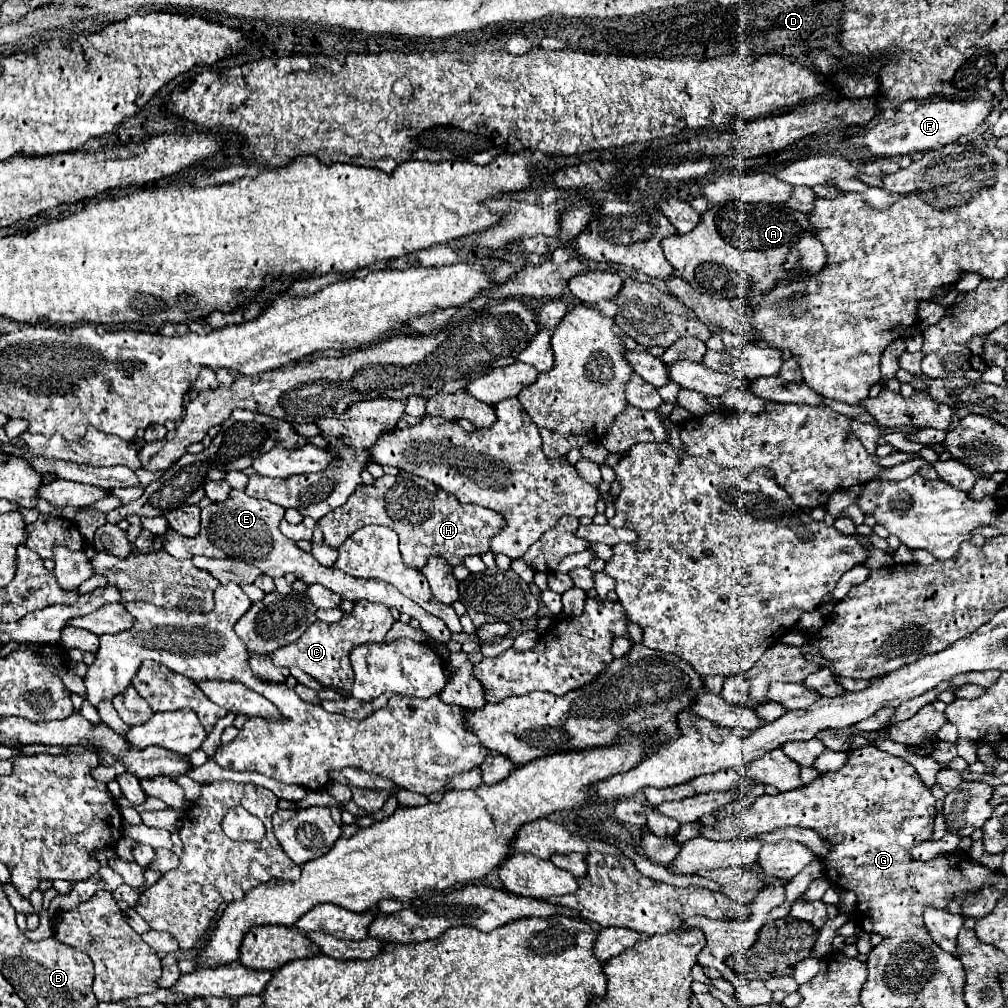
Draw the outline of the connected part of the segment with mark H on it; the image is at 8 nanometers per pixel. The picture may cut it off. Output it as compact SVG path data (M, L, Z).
M408 472L376 478L372 486L360 484L346 504L318 520L324 542L330 548L338 548L354 530L366 524L392 528L400 538L404 564L416 570L422 570L430 556L440 556L450 566L462 564L462 560L470 554L482 556L490 552L492 536L504 528L502 514L492 514L492 510L476 504L460 504L446 490L440 490L432 482Z

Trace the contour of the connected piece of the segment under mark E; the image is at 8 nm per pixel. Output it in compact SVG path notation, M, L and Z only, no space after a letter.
M232 490L230 496L224 502L212 502L202 510L202 530L194 538L186 538L174 530L166 532L164 550L172 554L174 558L192 558L192 556L208 556L208 558L240 558L242 562L252 562L252 566L260 566L266 576L280 578L284 574L294 574L298 580L304 580L306 584L322 584L328 590L342 596L342 600L350 602L378 602L390 608L396 608L398 612L404 612L420 622L420 628L428 632L436 642L446 644L452 640L452 632L440 620L438 616L432 616L422 606L400 594L394 586L380 582L380 580L364 580L364 578L352 578L336 568L322 566L314 560L312 554L300 550L292 540L288 540L280 532L280 522L284 518L284 508L278 504L272 504L268 500L258 500L252 496L246 496L244 490Z

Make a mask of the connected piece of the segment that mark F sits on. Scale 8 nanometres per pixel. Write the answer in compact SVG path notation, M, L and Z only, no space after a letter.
M930 98L924 100L914 112L898 110L894 118L882 120L876 126L872 126L864 136L864 146L874 156L884 158L896 158L926 150L938 150L950 142L956 142L956 138L970 134L976 130L976 124L980 124L992 110L990 102L984 100L948 100L948 98Z

